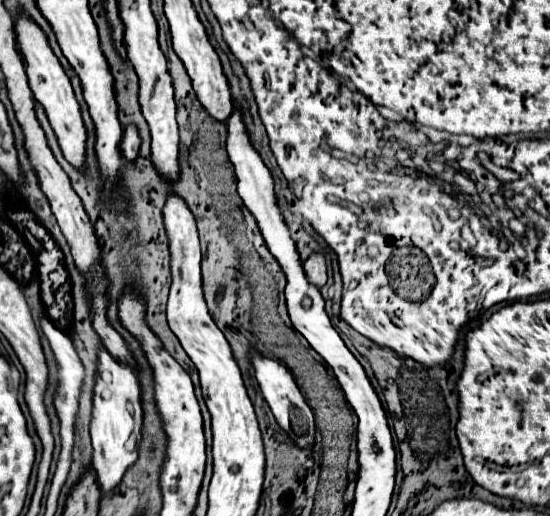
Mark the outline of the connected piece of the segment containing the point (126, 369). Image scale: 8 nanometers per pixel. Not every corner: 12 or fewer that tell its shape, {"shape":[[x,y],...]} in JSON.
{"shape":[[102,344],[92,466],[112,492],[138,458],[140,384]]}

